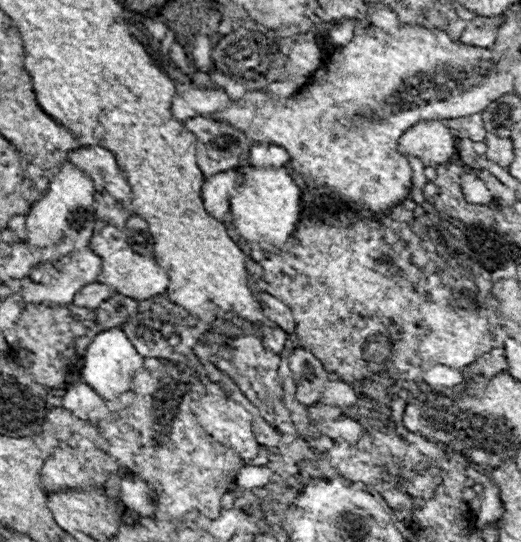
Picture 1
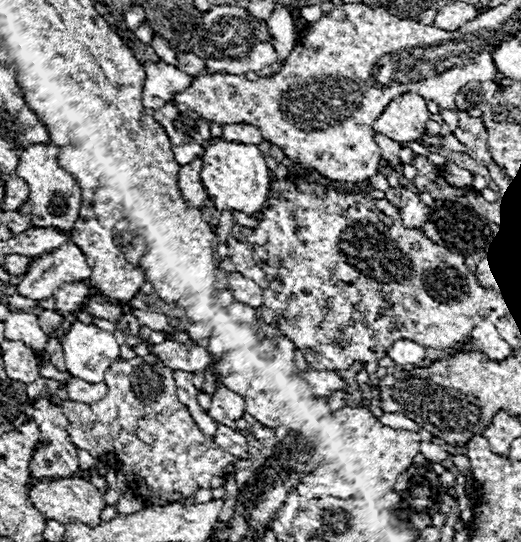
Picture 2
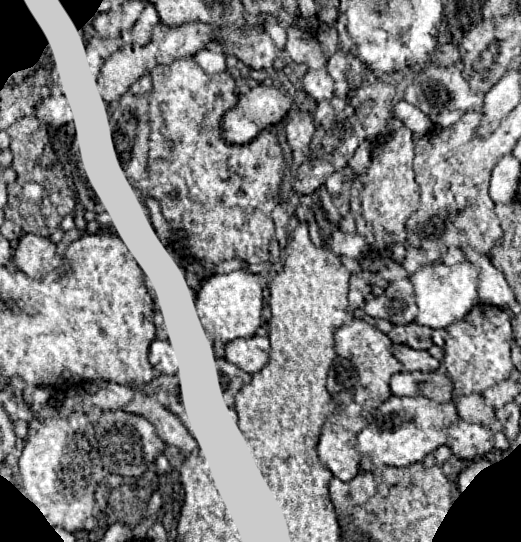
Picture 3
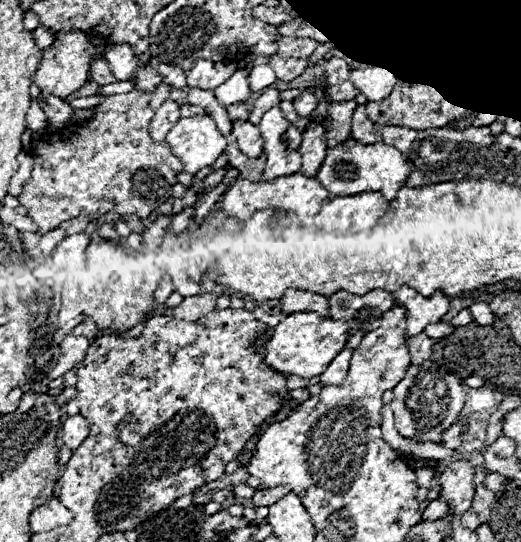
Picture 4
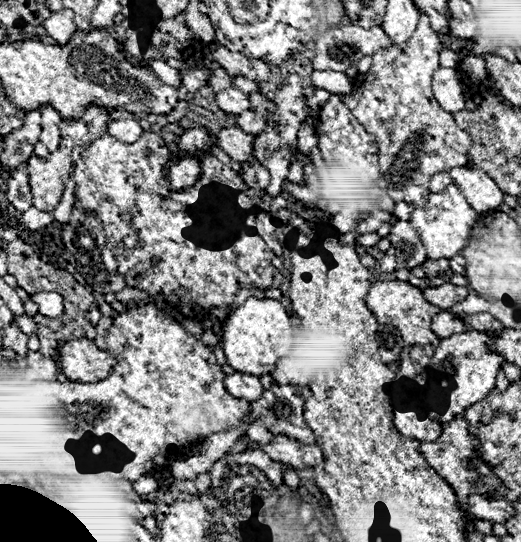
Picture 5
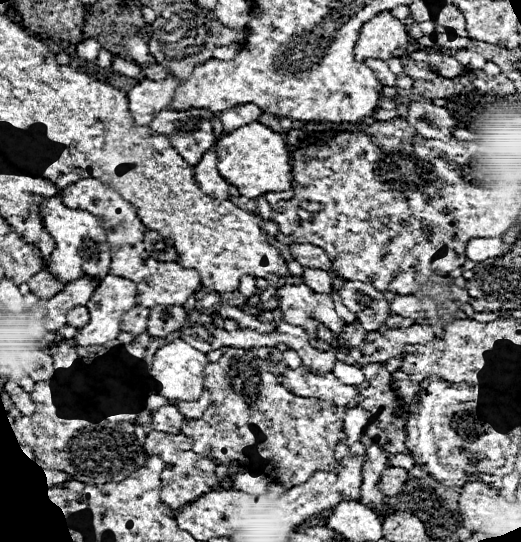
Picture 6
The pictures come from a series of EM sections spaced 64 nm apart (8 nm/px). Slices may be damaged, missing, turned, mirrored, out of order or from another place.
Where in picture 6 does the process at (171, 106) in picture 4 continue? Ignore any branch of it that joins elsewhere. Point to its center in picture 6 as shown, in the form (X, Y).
(192, 410)

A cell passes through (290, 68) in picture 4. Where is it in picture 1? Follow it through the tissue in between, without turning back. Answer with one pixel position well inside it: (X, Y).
(11, 310)

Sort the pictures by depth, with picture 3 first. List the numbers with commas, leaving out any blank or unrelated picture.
3, 5, 1, 6, 2, 4

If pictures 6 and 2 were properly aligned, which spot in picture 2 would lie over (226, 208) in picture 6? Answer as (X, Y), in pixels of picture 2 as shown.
(191, 216)

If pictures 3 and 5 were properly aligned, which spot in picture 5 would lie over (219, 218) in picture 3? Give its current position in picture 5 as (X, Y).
(208, 259)

